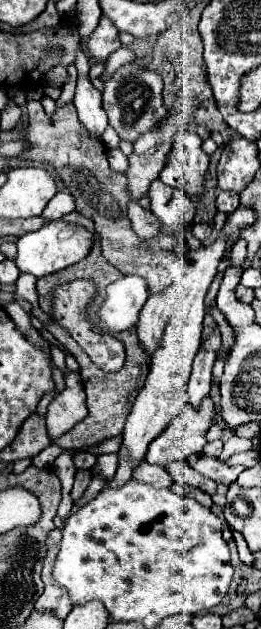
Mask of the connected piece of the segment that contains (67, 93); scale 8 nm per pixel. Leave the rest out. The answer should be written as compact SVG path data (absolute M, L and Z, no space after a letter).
M72 63L72 65L68 65L67 70L70 77L68 81L61 88L62 93L59 99L56 101L57 107L61 107L66 103L72 102L75 94L78 74L77 74L77 69L74 63Z

